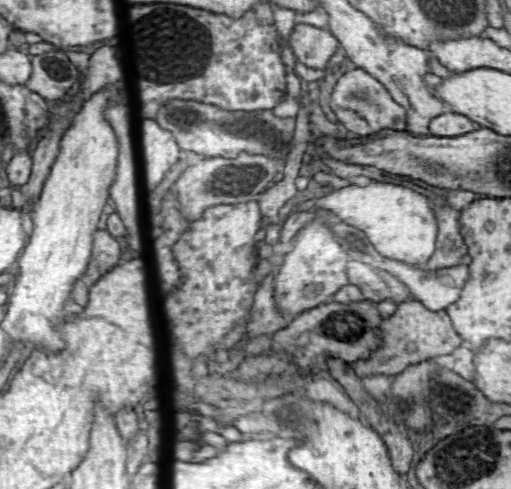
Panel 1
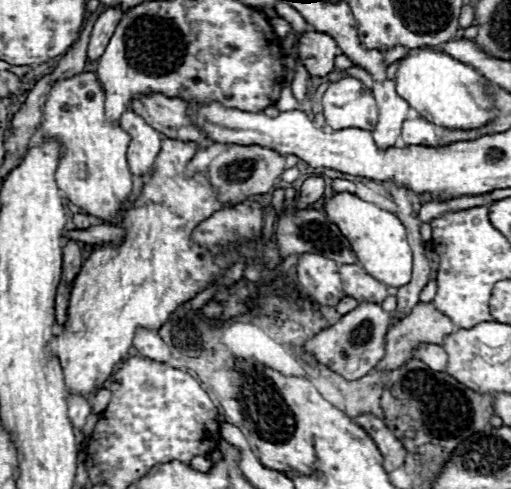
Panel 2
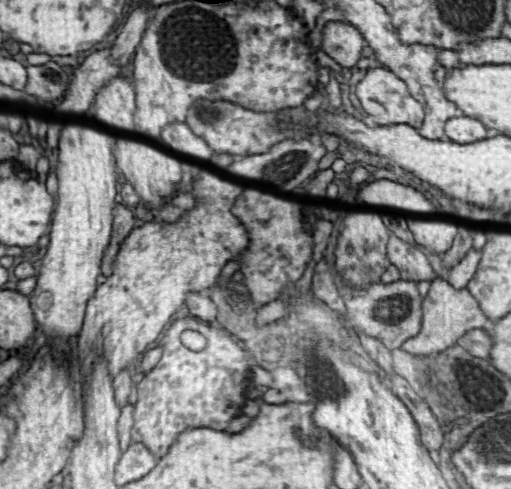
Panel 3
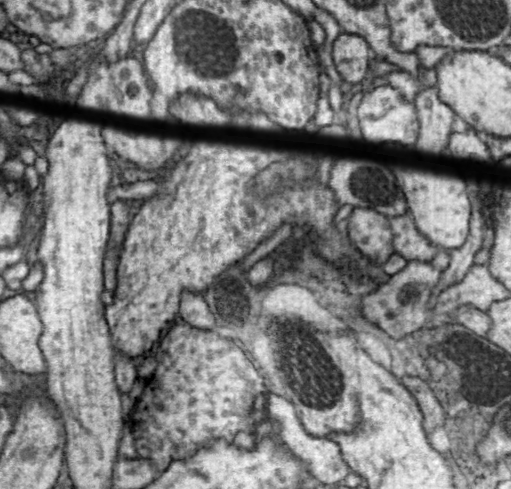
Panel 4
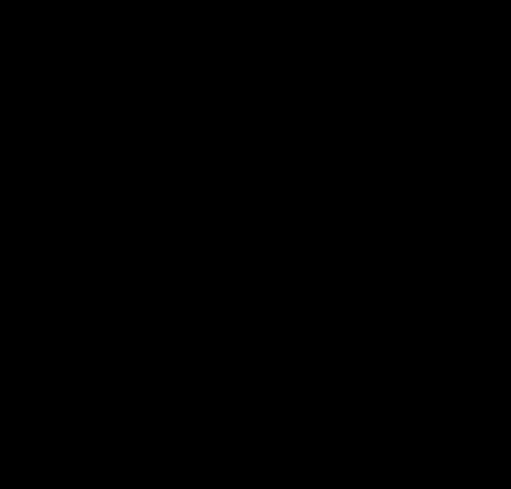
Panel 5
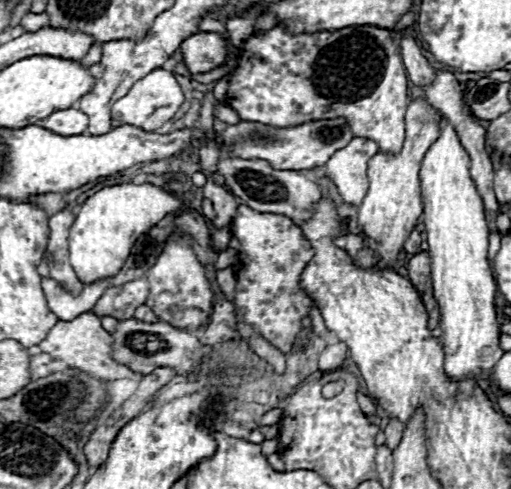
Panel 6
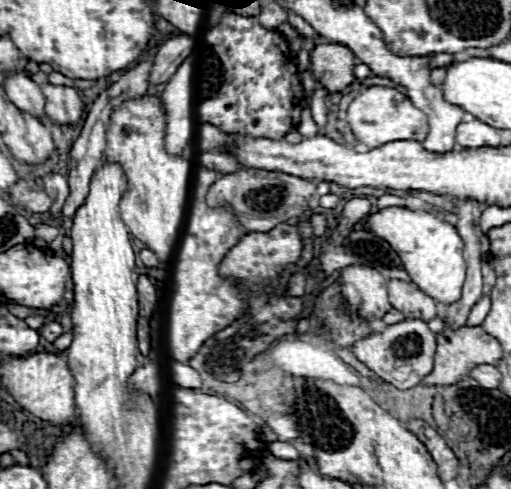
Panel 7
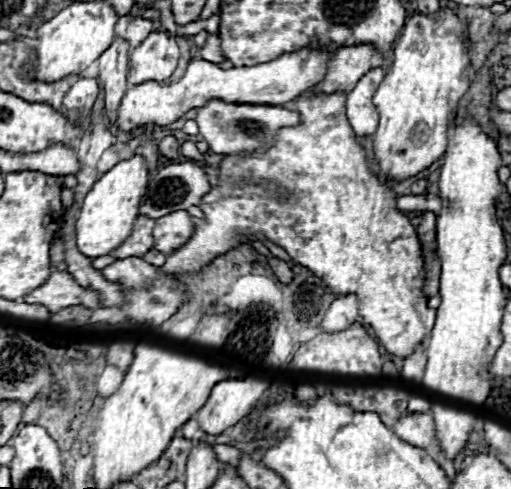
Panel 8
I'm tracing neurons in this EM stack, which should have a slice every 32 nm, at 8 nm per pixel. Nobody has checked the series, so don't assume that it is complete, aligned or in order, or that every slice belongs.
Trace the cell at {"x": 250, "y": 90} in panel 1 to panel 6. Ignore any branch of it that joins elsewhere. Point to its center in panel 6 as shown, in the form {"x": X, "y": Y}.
{"x": 355, "y": 73}

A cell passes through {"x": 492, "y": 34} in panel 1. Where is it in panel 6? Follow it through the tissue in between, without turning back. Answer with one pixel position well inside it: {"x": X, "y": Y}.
{"x": 35, "y": 21}

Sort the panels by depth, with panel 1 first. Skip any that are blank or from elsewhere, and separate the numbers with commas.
1, 6, 3, 7, 2, 4, 8

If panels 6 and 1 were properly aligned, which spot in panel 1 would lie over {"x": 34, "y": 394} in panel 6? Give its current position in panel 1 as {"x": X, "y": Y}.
{"x": 464, "y": 393}

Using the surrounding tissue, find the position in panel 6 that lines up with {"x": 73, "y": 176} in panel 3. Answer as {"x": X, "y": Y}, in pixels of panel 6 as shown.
{"x": 471, "y": 229}

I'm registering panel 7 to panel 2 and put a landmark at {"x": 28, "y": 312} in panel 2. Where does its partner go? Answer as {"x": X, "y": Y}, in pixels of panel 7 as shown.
{"x": 113, "y": 340}

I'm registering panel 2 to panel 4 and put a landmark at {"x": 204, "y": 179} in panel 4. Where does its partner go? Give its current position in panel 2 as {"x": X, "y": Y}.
{"x": 152, "y": 225}

